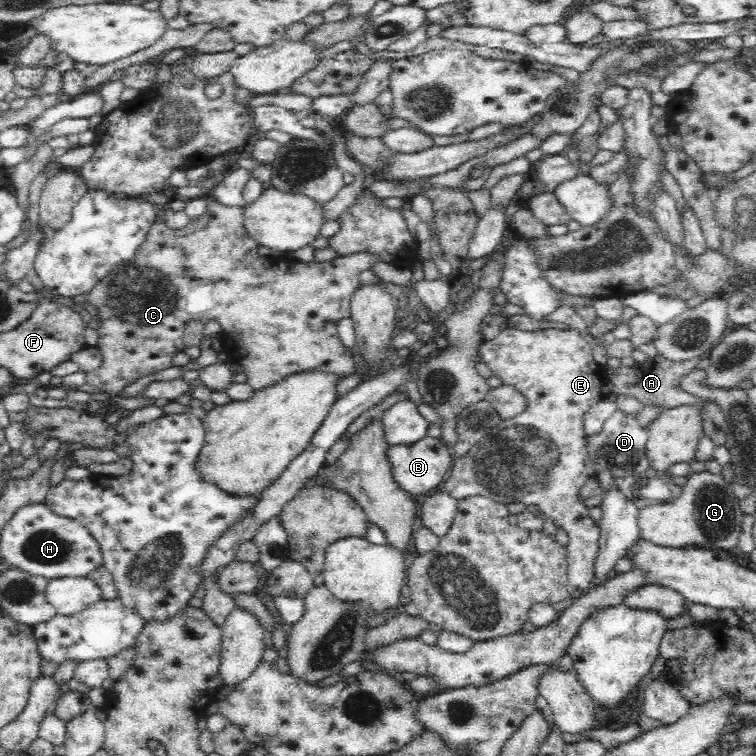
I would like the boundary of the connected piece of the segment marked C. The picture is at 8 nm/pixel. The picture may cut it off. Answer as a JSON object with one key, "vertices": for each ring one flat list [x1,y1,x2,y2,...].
{"vertices":[[210,199,206,210,198,216,188,221,188,224,182,228,182,230,170,230,166,228,165,224,154,224,146,236,144,244,142,244,136,258,128,264,122,265,119,269,114,270,109,277,104,278,98,286,94,286,94,290,90,290,88,294,88,302,93,304,104,323,101,329,98,331,99,341,97,348,102,353,103,360,102,366,94,372,86,373,85,383,88,386,92,386,96,392,108,392,112,395,120,395,124,388,138,382,140,378,144,376,150,376,154,372,160,372,160,370,166,370,166,368,172,368,174,366,173,358,174,354,183,352,185,344,183,341,184,326,188,324,190,320,201,320,208,322,211,319,216,319,222,327,221,339,224,351,229,353,232,357,231,362,237,362,238,366,241,366,241,370,247,376,247,383,255,390,272,386,275,382,281,381,282,378,289,374,294,374,300,371,318,369,326,372,338,373,340,378,344,378,355,372,354,370,354,358,350,354,350,350,340,339,340,334,336,330,337,323,344,318,350,317,349,302,353,290,360,284,358,274,362,270,371,269,372,266,376,266,378,262,382,262,382,257,376,253,364,251,349,254,344,257,336,257,331,261,319,262,300,262,291,260,287,255,279,257,259,257,256,253,258,244,253,238,244,230,243,227,243,207,226,206,216,199]]}

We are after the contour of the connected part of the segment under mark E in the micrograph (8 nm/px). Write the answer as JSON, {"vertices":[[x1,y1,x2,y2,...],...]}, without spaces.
{"vertices":[[506,328,494,340,485,341,479,346,482,361,488,365,492,376,500,378,504,385,516,388,526,397,526,410,510,420,500,422,482,440,471,446,465,456,454,457,448,477,442,484,442,491,458,501,481,496,504,505,510,502,523,502,528,507,538,505,569,537,567,588,569,599,574,601,583,598,593,589,596,579,594,566,601,536,601,529,577,495,580,487,595,476,596,470,586,452,583,418,591,406,611,394,605,367,592,359,592,346,584,338,578,329,519,331]]}

